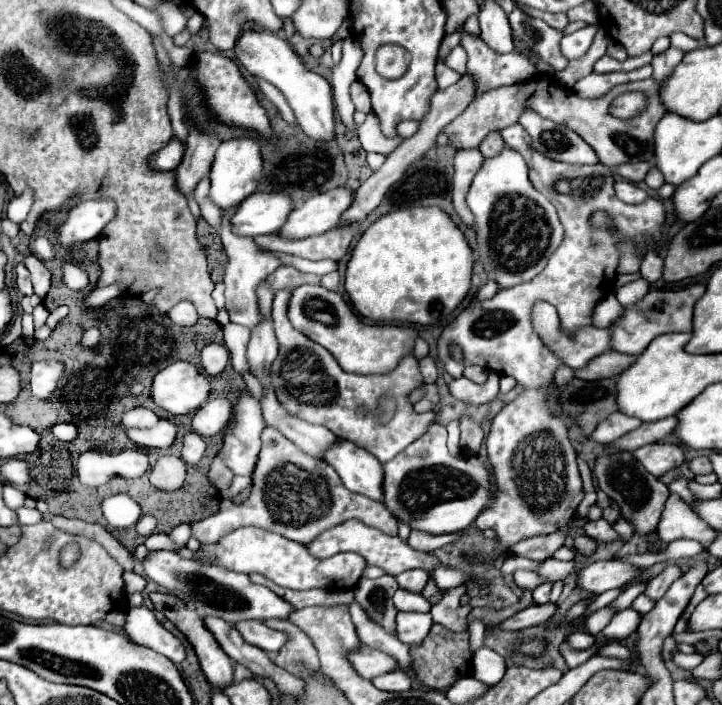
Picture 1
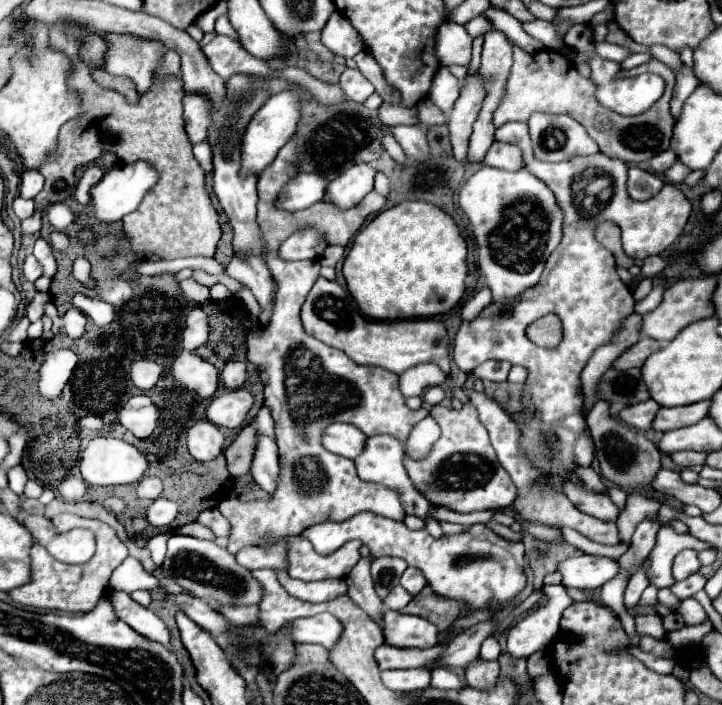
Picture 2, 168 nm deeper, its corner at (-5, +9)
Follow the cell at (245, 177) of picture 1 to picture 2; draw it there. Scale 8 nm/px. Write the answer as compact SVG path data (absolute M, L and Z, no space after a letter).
M284 89L268 99L268 103L254 115L250 125L246 127L244 139L242 139L242 173L256 173L260 175L270 161L274 161L276 153L282 145L290 141L290 137L296 133L296 125L300 121L300 93L296 89Z

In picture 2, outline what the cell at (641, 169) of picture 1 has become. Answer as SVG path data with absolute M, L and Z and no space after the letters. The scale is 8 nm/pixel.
M668 149L668 151L662 151L662 153L658 153L656 157L652 157L652 159L650 159L650 167L652 167L654 173L662 175L662 173L664 173L666 169L670 169L676 161L678 161L678 155L674 153L674 149Z

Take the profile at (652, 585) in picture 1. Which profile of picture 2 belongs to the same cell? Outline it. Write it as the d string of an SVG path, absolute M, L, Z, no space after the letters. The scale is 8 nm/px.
M686 549L686 551L680 551L680 553L676 555L672 573L674 573L674 579L676 579L676 581L682 581L682 579L686 579L688 575L696 573L700 567L702 567L702 563L700 563L700 559L698 559L698 551Z

